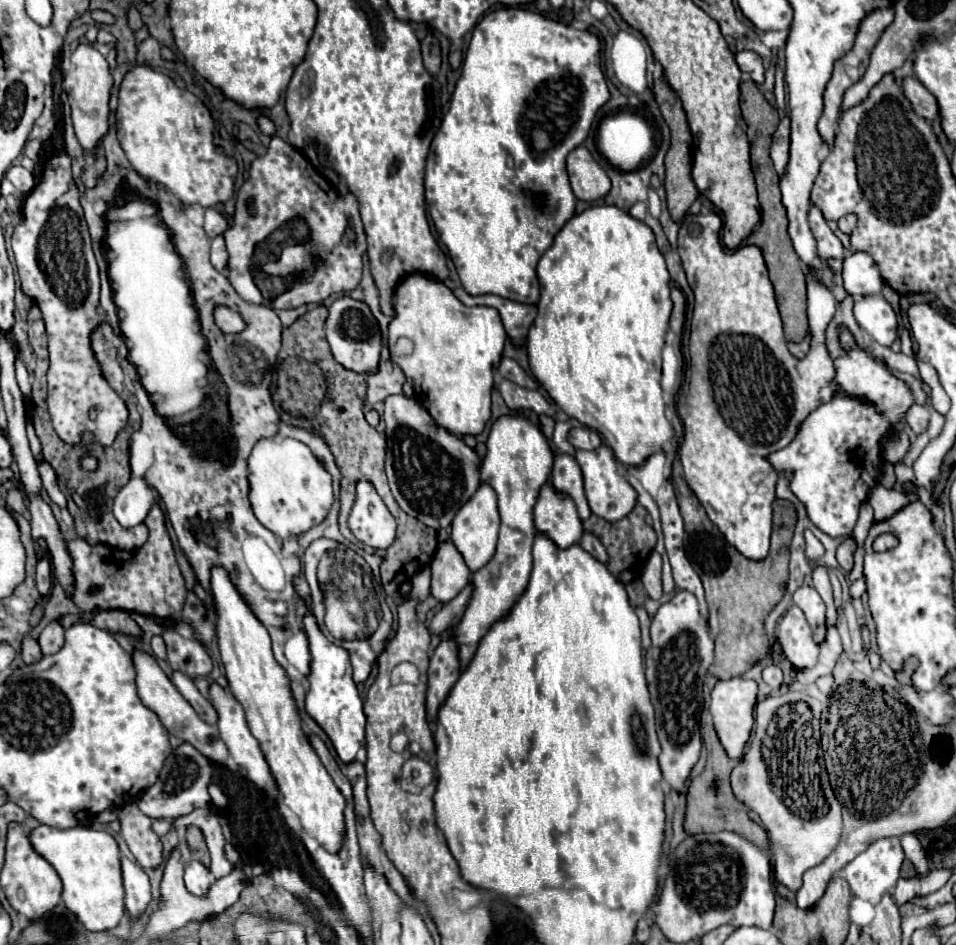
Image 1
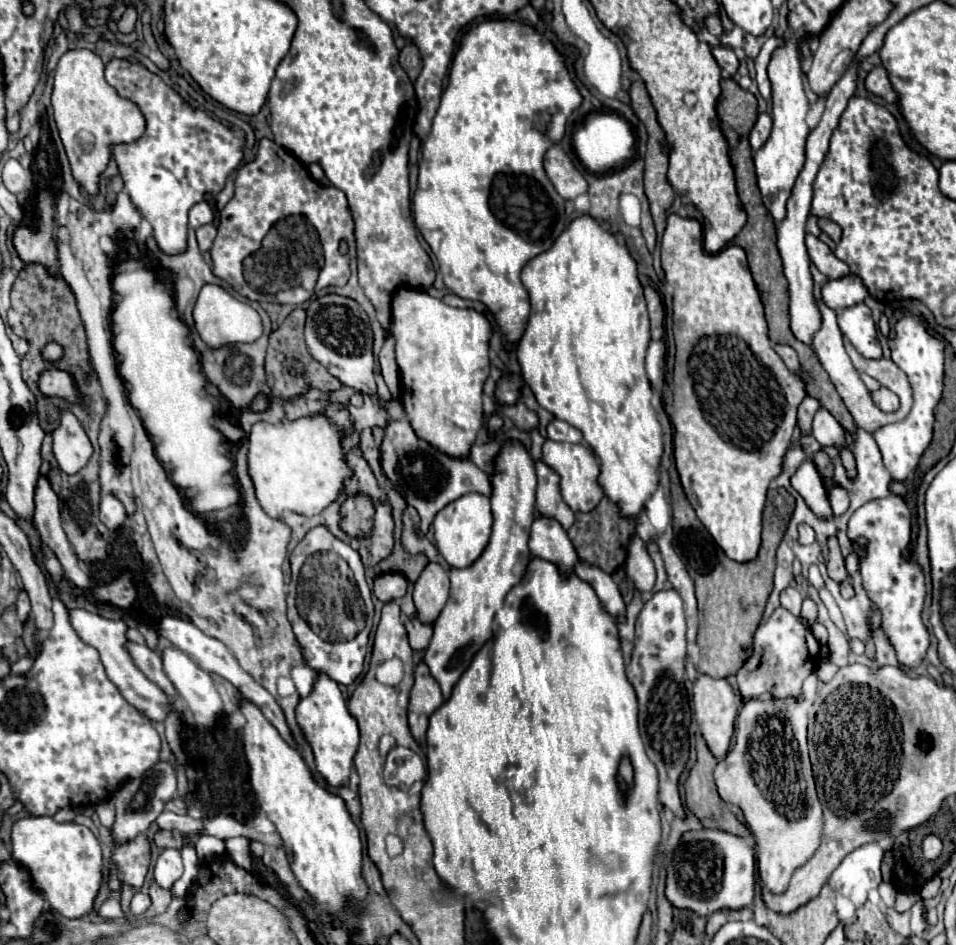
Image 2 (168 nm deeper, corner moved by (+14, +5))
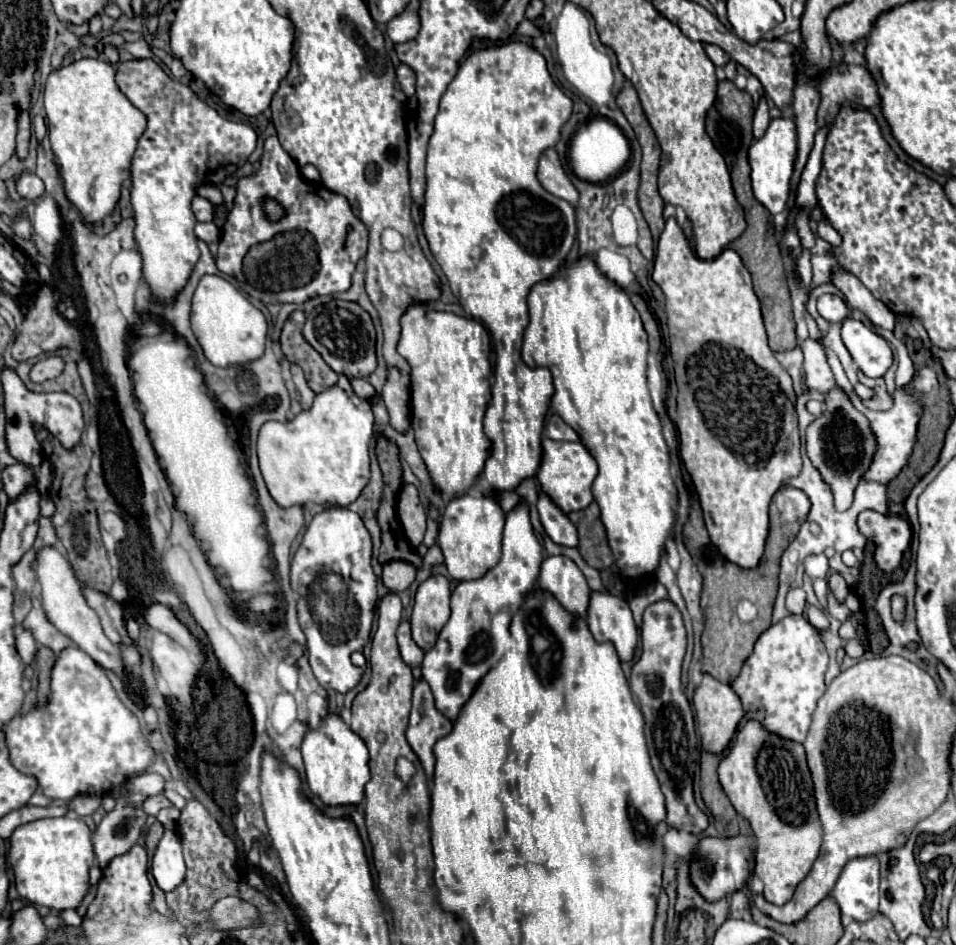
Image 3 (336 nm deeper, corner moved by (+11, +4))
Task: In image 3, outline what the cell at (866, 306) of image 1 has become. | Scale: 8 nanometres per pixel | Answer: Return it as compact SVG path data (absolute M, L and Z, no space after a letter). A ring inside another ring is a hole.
M845 319L841 327L841 337L863 375L879 379L887 373L893 363L891 347L871 327L855 319Z

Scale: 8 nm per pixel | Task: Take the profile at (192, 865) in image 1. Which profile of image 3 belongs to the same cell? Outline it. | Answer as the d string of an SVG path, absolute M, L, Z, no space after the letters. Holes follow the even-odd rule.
M167 829L153 855L151 873L163 891L173 891L185 877L181 841L173 829Z

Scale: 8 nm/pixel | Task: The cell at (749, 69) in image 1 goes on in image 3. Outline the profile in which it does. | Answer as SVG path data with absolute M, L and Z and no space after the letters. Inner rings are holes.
M707 43L707 45L703 45L703 47L705 47L707 57L709 57L717 67L723 67L723 65L729 61L729 55L727 55L719 45L711 45L711 43Z

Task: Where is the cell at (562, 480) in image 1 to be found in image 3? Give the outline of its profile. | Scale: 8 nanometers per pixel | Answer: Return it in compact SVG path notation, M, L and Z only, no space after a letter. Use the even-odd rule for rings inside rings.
M545 493L539 495L537 511L539 511L539 521L545 529L545 535L555 545L577 547L577 529L575 529L575 525L567 519L567 515L559 507L555 507L555 503Z

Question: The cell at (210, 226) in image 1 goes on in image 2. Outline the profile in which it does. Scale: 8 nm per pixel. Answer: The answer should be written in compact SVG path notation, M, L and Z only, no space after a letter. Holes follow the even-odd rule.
M198 202L192 206L190 210L190 228L200 228L200 226L206 226L206 224L212 224L212 210L206 202Z

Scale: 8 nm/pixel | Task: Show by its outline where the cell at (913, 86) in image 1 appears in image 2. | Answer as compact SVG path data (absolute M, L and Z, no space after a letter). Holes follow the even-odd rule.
M882 66L874 68L874 70L868 74L868 78L866 78L866 88L868 88L872 94L884 98L888 104L896 104L896 102L898 102L898 92L894 92L894 86L890 84L888 72L886 72L886 68L882 68Z

